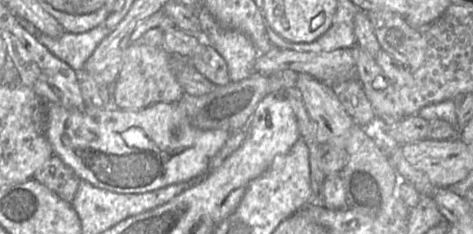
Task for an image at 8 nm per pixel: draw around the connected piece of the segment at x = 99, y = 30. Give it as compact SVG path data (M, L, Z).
M16 16L18 23L41 44L74 70L83 70L83 67L100 42L112 31L105 25L99 25L87 32L66 32L59 37L50 37L27 20Z

